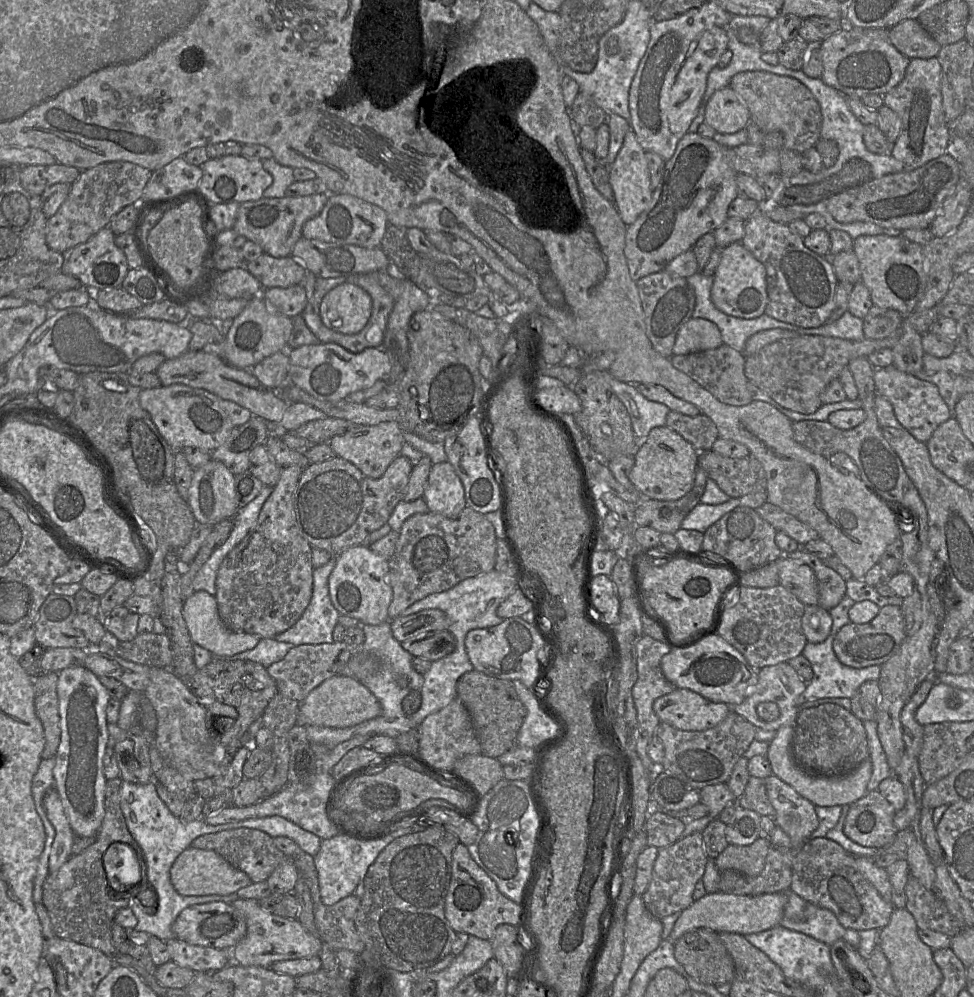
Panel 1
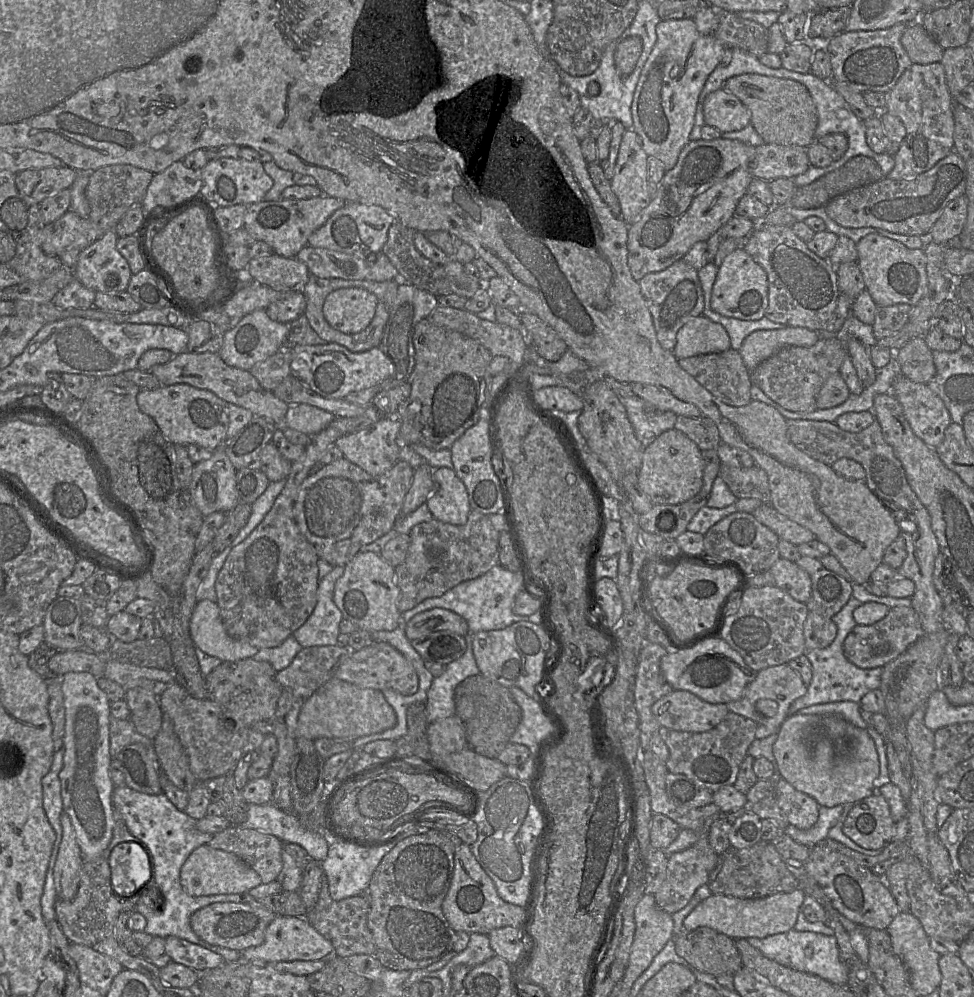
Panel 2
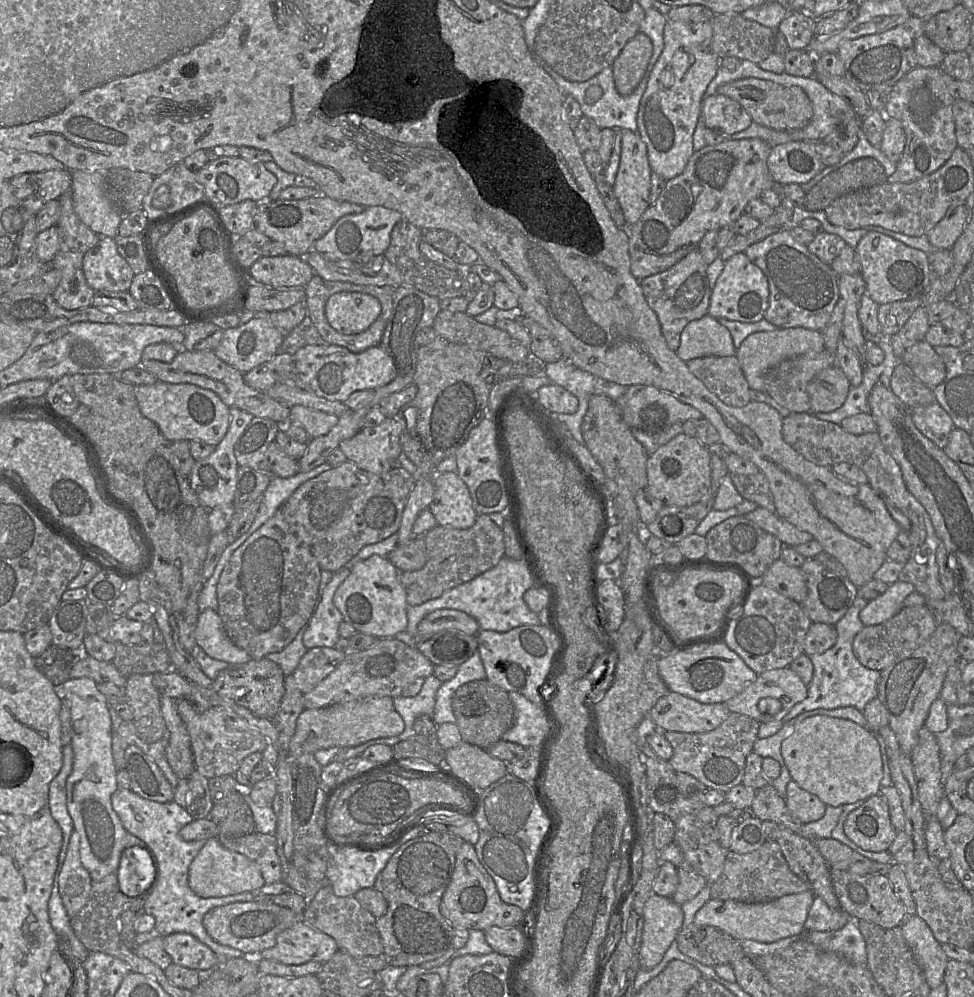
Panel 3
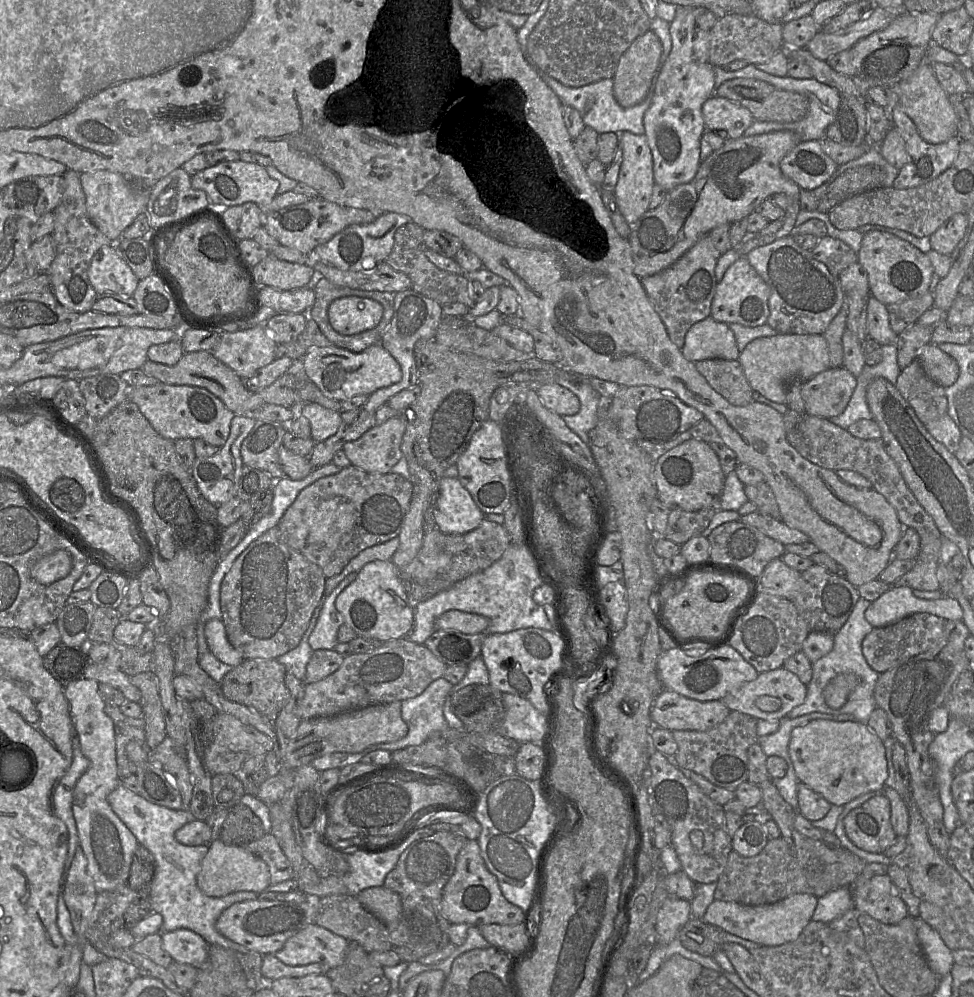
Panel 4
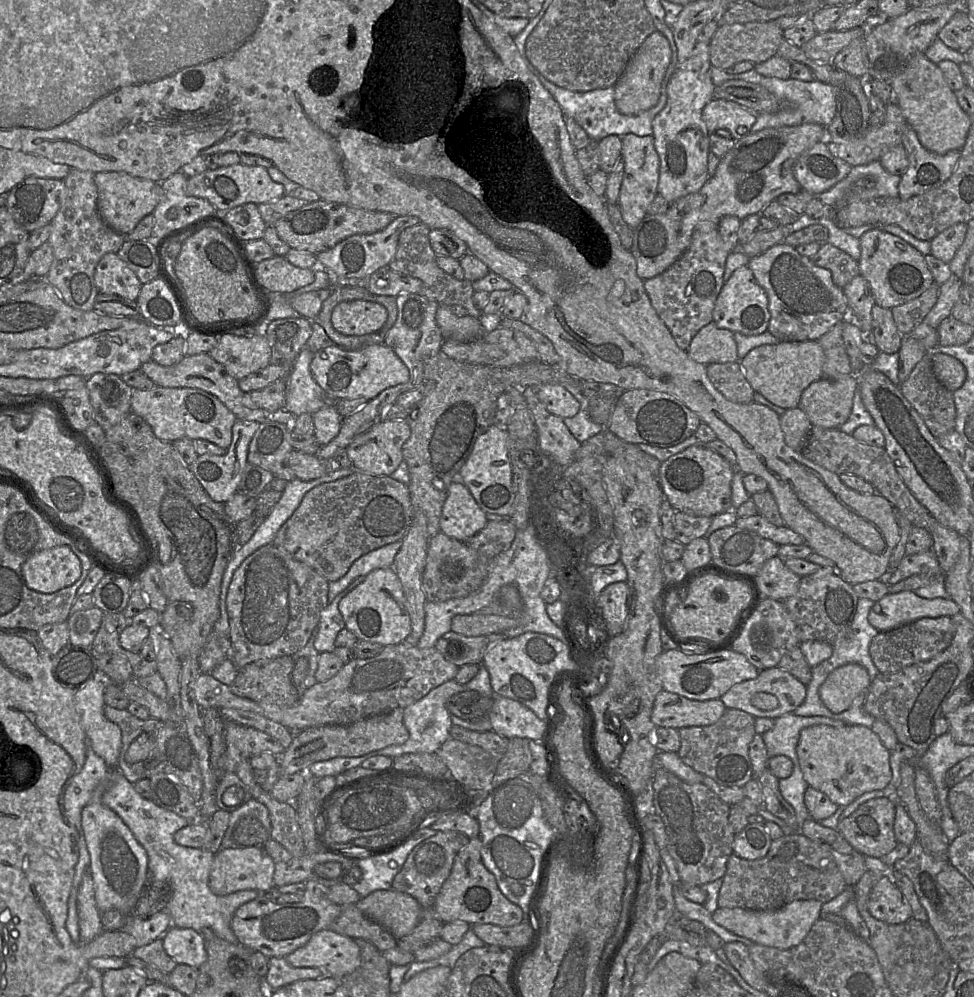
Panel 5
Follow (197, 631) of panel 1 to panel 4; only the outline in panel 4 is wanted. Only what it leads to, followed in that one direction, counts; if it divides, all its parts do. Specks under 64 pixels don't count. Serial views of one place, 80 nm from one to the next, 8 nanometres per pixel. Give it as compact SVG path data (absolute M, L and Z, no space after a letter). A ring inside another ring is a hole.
M210 619L203 625L209 651L221 662L232 667L245 659L229 642L222 619Z

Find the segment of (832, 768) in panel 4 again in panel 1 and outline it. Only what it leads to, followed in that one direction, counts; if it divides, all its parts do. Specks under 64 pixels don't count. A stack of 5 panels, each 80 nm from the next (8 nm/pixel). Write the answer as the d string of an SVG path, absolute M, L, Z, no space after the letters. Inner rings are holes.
M794 725L781 726L773 740L769 744L767 759L770 763L773 775L776 775L789 784L799 795L812 802L815 806L851 805L867 794L867 785L872 775L872 761L867 758L852 771L837 775L825 776L808 773L799 768L793 761L791 746L794 736Z

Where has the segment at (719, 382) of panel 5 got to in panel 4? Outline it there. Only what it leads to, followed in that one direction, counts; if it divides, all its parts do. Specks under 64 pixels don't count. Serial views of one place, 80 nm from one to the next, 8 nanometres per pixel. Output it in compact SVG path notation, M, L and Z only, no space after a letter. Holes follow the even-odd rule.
M708 359L694 362L708 384L729 403L745 406L753 401L753 389L737 360Z

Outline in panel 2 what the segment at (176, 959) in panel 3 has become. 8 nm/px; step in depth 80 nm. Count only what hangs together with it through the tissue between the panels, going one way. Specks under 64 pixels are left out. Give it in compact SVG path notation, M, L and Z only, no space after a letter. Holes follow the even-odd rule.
M174 936L165 939L165 951L171 961L194 971L215 969L224 963L219 954Z

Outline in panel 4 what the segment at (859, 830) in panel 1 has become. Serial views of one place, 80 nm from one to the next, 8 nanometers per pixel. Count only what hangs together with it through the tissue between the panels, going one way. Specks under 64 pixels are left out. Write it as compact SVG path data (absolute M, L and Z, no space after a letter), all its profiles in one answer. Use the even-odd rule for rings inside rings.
M878 794L851 810L844 819L845 833L854 845L870 853L885 853L897 835L891 824L891 804L884 794Z

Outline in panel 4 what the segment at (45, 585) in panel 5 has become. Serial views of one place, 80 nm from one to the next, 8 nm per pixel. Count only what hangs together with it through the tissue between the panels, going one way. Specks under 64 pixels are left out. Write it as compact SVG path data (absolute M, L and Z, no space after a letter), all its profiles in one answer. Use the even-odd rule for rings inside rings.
M56 550L41 557L31 568L30 576L40 584L51 584L65 578L71 571L72 558L65 550Z

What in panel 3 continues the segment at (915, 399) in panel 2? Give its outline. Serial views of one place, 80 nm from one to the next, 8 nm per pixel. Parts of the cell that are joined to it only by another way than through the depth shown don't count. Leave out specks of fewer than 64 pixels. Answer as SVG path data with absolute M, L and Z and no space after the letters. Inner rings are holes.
M936 401L927 406L911 408L910 411L917 429L936 446L944 449L955 425L941 405Z

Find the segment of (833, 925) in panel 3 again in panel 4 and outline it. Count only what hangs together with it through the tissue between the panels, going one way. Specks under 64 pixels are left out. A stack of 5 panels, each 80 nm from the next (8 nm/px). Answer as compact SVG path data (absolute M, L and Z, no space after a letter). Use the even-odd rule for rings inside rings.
M851 886L842 887L819 897L812 916L813 921L831 923L853 907Z

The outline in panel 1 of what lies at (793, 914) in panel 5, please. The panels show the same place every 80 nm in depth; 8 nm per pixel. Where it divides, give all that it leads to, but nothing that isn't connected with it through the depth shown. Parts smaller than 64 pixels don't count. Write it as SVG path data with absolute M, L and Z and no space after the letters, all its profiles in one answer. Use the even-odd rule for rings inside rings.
M719 891L706 894L682 910L666 940L675 942L686 932L697 928L708 928L718 933L733 932L742 935L765 931L780 925L787 901L787 892L776 892L757 896L738 896Z

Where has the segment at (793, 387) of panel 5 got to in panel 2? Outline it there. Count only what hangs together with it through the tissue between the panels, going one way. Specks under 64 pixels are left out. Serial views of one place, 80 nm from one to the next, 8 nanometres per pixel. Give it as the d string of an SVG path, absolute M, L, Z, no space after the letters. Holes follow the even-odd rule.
M801 327L757 330L744 339L738 351L745 366L751 372L761 362L784 347L808 347L814 345L819 339L819 332Z

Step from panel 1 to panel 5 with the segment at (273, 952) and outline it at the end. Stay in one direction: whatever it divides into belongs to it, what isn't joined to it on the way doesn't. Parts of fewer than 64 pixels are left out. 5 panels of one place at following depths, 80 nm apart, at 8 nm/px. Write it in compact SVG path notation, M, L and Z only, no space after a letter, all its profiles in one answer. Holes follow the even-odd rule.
M326 929L315 933L304 946L287 955L285 960L292 967L319 968L323 975L341 979L360 966L360 948L354 939Z

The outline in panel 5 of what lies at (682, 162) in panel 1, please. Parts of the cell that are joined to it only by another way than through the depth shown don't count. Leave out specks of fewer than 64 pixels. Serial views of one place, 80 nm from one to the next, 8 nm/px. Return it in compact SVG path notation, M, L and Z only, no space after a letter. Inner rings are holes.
M804 123L765 128L742 136L720 158L715 174L698 192L671 203L663 214L646 215L633 229L630 252L642 280L653 278L672 266L689 247L692 234L701 223L719 223L725 216L743 219L760 214L779 195L800 192L802 189L793 175L793 166L805 150L827 139L827 131L820 124Z

